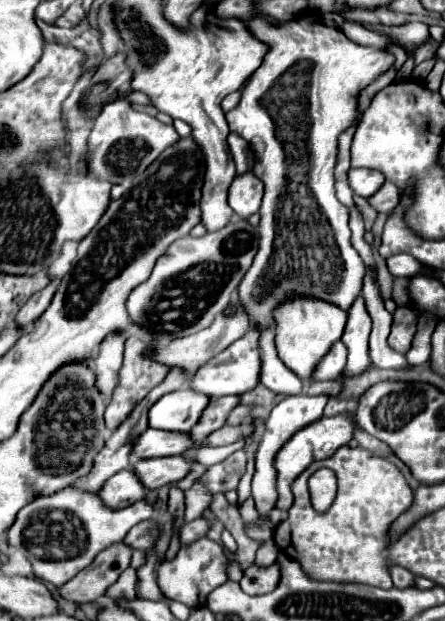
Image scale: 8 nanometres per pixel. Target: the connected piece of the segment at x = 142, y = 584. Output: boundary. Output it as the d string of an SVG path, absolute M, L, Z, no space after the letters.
M154 550L148 552L148 562L138 570L138 594L146 600L162 600L162 592L156 584L156 576L154 576L154 564L156 564L156 556Z

